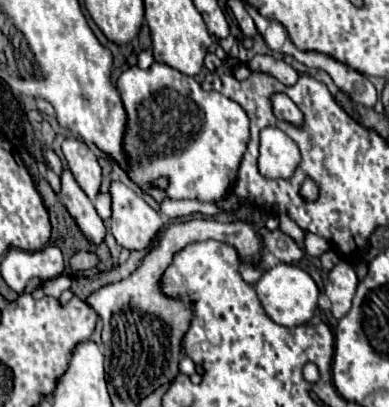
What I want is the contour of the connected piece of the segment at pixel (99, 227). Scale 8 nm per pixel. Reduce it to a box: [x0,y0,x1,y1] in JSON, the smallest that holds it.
[60,168,104,244]

